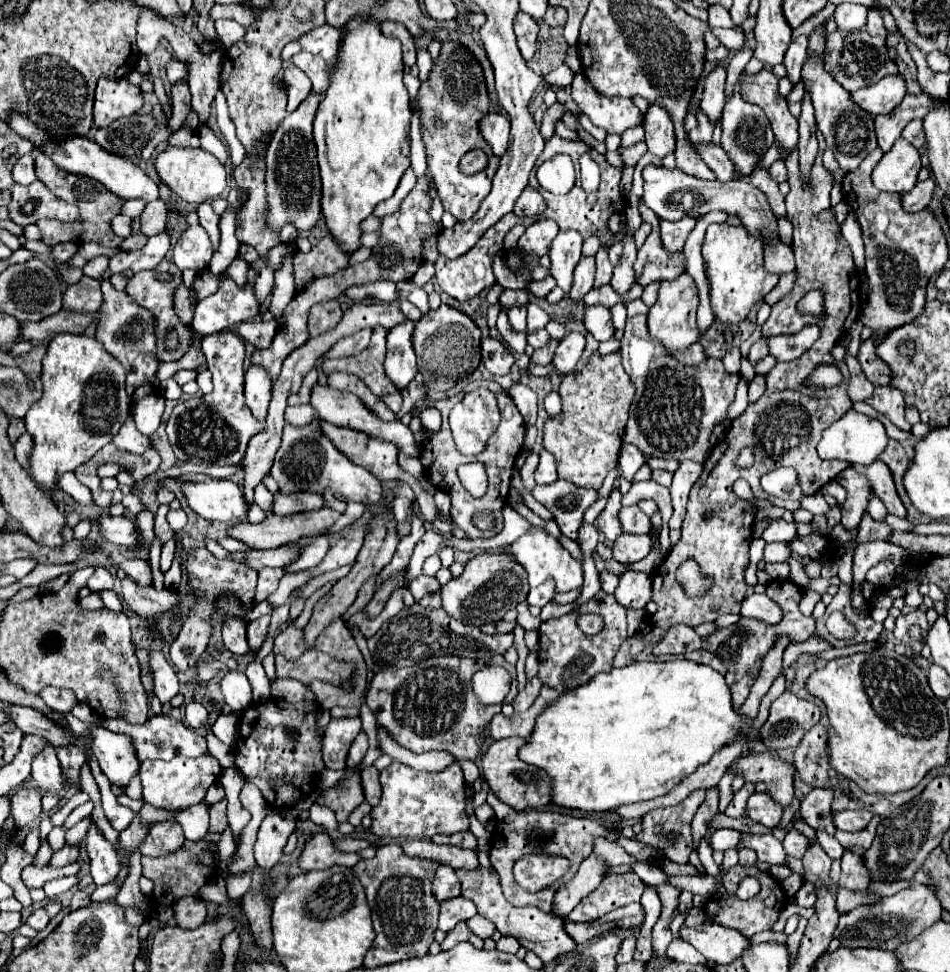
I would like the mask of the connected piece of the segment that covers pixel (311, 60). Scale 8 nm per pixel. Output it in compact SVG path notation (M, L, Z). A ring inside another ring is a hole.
M298 53L292 57L292 63L296 67L300 67L312 81L312 91L314 93L322 93L322 89L326 89L328 85L328 77L330 77L330 71L334 69L334 63L326 63L322 57L318 55L312 55L312 53Z

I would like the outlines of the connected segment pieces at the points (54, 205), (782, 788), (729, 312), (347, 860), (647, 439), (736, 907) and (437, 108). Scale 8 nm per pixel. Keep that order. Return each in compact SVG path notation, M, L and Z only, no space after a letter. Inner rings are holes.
M34 181L28 187L14 185L8 213L10 213L10 221L22 227L36 223L38 219L44 217L56 221L80 221L78 207L62 203L40 181Z
M750 753L746 757L740 757L736 767L736 773L744 773L745 782L766 783L768 793L782 803L782 807L788 807L788 803L794 797L794 765L782 759L778 753Z
M714 223L706 231L706 239L702 245L702 257L706 261L706 273L710 279L710 301L716 319L722 323L740 323L746 319L750 307L764 299L776 283L778 275L768 273L764 267L764 245L758 237L746 233L740 225Z
M326 833L314 835L302 849L298 857L298 867L302 871L312 869L330 869L332 865L348 865L354 867L360 861L358 853L342 853L334 849L332 839Z
M634 315L626 321L620 351L624 369L636 385L624 441L636 445L646 457L704 463L712 449L712 429L726 419L740 375L730 377L720 359L704 359L698 365L682 365L672 359L664 345L650 337L646 315Z
M736 865L736 867L732 867L732 869L730 869L730 879L726 877L726 879L722 879L722 881L724 881L724 885L726 885L730 897L728 897L728 899L722 899L722 901L716 901L716 903L706 903L706 917L708 917L706 923L720 923L720 925L724 925L724 927L738 929L740 933L744 933L744 937L752 937L754 933L768 931L768 929L772 927L772 923L778 919L780 909L784 907L784 899L786 899L786 897L784 897L784 893L782 893L780 885L778 885L768 873L764 873L764 871L760 871L758 867L752 867L752 865L746 865L746 867ZM746 875L754 875L754 877L760 881L762 889L760 889L760 893L758 893L756 897L752 897L752 899L748 899L748 901L740 901L740 899L736 899L736 889L738 889L738 883L740 883Z
M444 39L438 59L434 59L434 69L430 71L428 81L420 85L416 99L410 101L410 109L420 115L428 175L436 183L436 191L444 209L458 221L466 221L478 211L482 199L490 193L492 177L498 169L500 159L492 153L490 145L486 145L478 129L478 121L488 113L488 107L488 89L478 59L458 39ZM472 149L482 149L488 157L488 165L476 175L464 175L460 173L458 163Z

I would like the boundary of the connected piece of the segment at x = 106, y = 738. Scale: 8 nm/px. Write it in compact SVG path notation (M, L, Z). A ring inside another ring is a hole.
M102 727L90 729L90 733L94 737L92 749L102 773L112 785L122 789L128 787L130 779L140 771L140 761L134 753L130 735L116 735Z

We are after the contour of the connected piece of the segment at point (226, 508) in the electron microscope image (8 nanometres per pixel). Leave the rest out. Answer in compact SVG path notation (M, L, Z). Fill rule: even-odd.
M184 481L182 493L188 507L208 521L238 523L248 513L248 503L234 481Z

